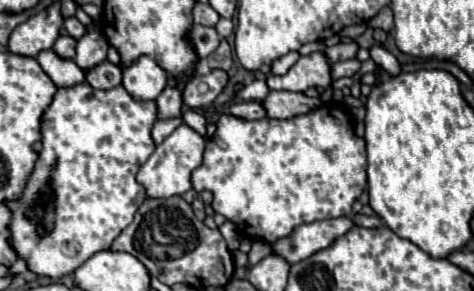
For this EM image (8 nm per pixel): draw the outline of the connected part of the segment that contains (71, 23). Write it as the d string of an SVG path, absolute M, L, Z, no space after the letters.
M71 16L71 18L65 18L65 28L67 28L67 32L69 32L69 36L73 36L75 40L79 40L83 34L85 34L85 26L75 18L75 16Z

